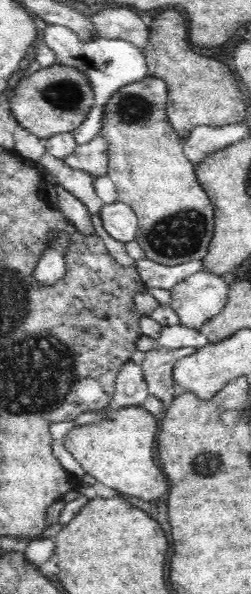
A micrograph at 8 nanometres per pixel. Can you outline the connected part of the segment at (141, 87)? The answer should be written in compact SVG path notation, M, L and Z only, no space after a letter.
M147 75L140 81L131 82L130 84L121 86L106 103L105 110L103 111L103 119L101 122L101 131L99 136L104 139L105 145L108 149L108 162L107 162L107 176L114 182L118 193L117 200L128 204L132 207L132 210L137 216L139 225L136 231L135 241L146 253L146 259L151 261L165 264L166 266L176 266L177 264L184 264L184 262L190 262L193 260L201 260L206 256L209 249L210 240L212 240L212 230L214 230L214 210L212 210L212 204L206 196L206 192L200 188L198 180L196 180L196 167L192 164L184 154L183 151L183 139L181 139L173 126L170 124L167 116L167 86L166 83L158 78Z

